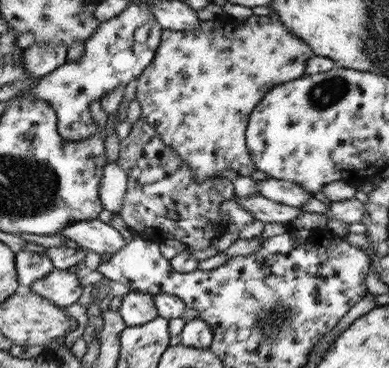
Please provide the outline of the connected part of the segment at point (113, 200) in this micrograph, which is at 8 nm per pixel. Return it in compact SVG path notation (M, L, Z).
M118 160L106 162L99 183L98 197L103 210L116 214L126 189L126 174Z

